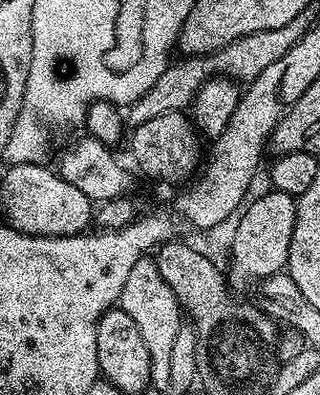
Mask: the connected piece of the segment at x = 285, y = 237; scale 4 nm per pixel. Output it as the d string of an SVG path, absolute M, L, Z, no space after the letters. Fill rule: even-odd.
M277 189L267 192L261 197L253 196L235 218L237 221L236 230L232 233L232 266L226 269L226 277L231 288L236 291L265 281L270 275L281 272L288 263L297 198Z

